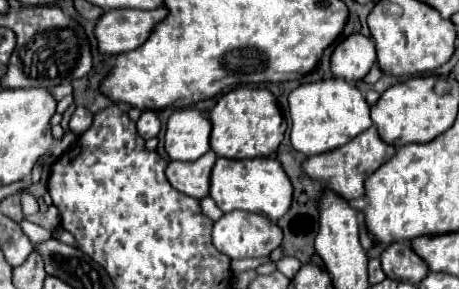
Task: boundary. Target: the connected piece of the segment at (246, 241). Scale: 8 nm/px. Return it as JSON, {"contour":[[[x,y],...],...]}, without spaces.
{"contour":[[[229,212],[223,214],[215,226],[213,226],[213,244],[219,252],[229,256],[231,260],[239,258],[259,258],[259,256],[269,256],[283,240],[281,228],[271,222],[269,218],[261,214],[249,214],[249,212]]]}

